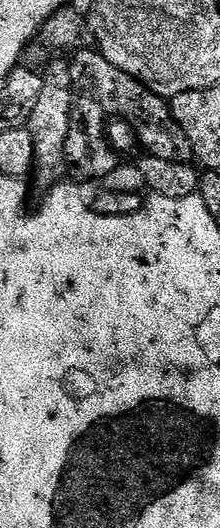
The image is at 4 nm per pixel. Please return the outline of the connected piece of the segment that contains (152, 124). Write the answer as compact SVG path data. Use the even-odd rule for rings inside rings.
M90 47L72 54L69 70L73 76L73 110L71 111L71 131L67 131L65 148L65 168L74 182L100 182L107 171L115 171L119 164L118 154L109 146L105 127L110 119L126 121L133 128L140 148L148 156L168 161L194 160L191 139L181 133L181 128L173 122L170 102L153 93L139 79L119 71L96 48Z

